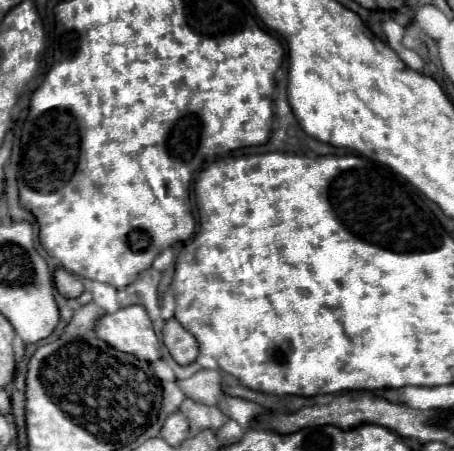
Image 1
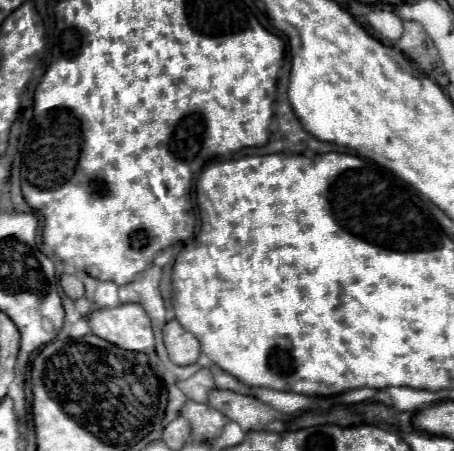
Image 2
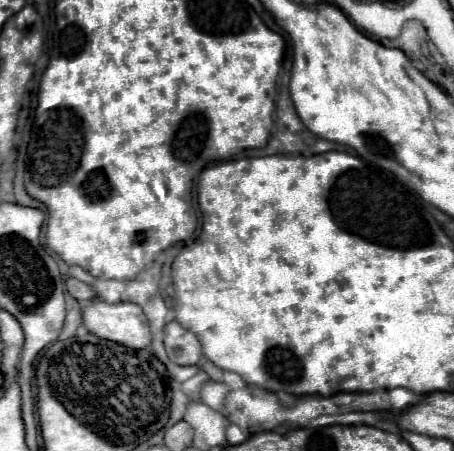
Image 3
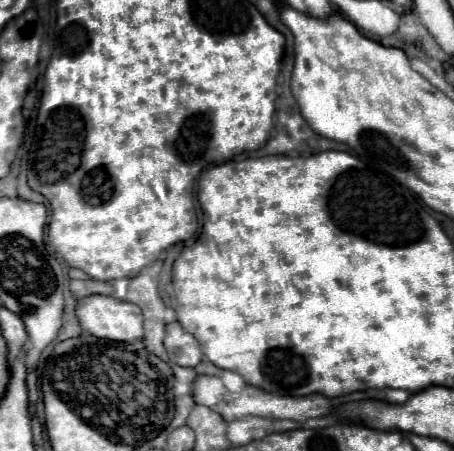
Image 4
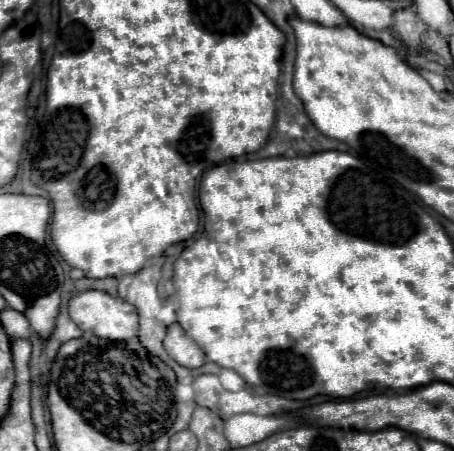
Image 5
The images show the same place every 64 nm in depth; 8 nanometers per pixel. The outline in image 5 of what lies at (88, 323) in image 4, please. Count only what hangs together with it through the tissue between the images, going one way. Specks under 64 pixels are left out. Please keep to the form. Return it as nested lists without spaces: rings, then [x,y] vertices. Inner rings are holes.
[[[86,290],[86,292],[76,292],[70,300],[68,300],[68,314],[74,320],[74,324],[78,328],[82,328],[84,332],[92,332],[100,338],[108,338],[108,340],[128,340],[132,336],[136,336],[138,332],[138,314],[136,308],[128,302],[124,302],[122,298],[114,298],[106,292],[100,290]]]

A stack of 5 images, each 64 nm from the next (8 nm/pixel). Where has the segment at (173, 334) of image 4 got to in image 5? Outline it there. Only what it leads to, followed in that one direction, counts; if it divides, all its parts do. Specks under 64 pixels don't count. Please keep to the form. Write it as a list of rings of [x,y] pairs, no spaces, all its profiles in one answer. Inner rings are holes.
[[[180,324],[166,326],[164,348],[172,360],[184,368],[200,368],[204,364],[204,352],[198,344],[180,328]]]

